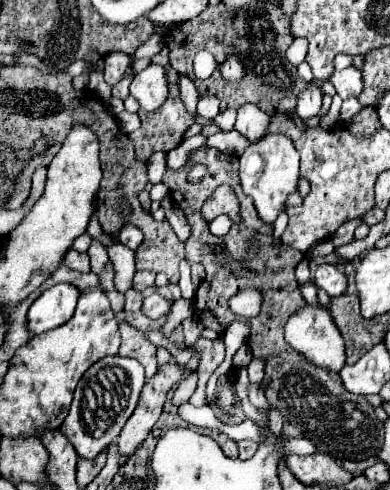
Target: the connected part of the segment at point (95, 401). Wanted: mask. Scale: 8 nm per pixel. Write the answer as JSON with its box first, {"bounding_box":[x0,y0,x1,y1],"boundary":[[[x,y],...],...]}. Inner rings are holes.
{"bounding_box":[60,357,146,459],"boundary":[[[104,357],[96,361],[80,379],[68,417],[64,419],[60,431],[76,447],[78,457],[96,459],[122,431],[124,423],[136,409],[140,391],[146,383],[144,367],[136,359],[128,357]]]}

